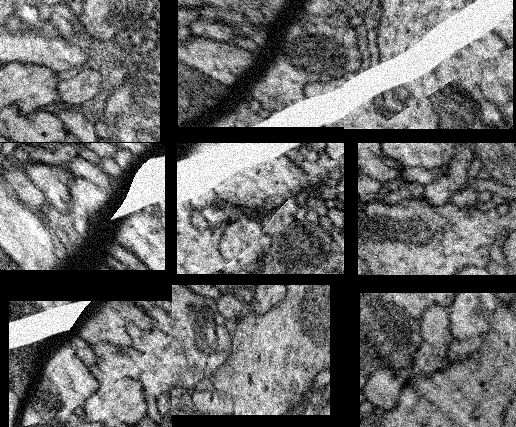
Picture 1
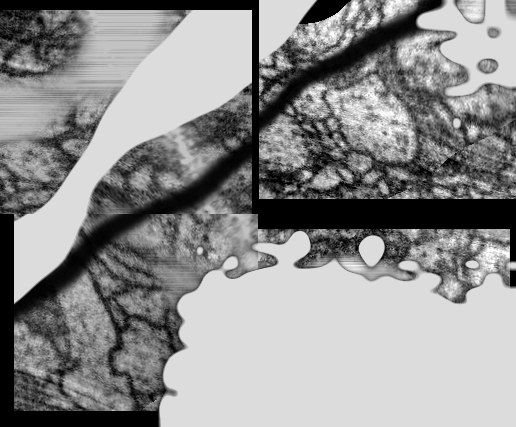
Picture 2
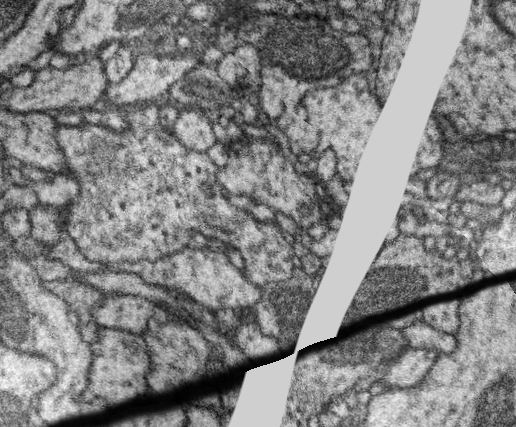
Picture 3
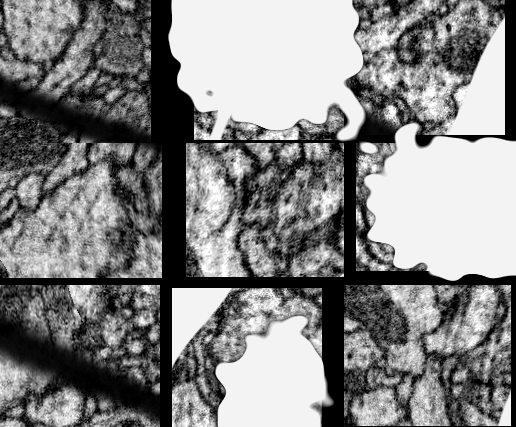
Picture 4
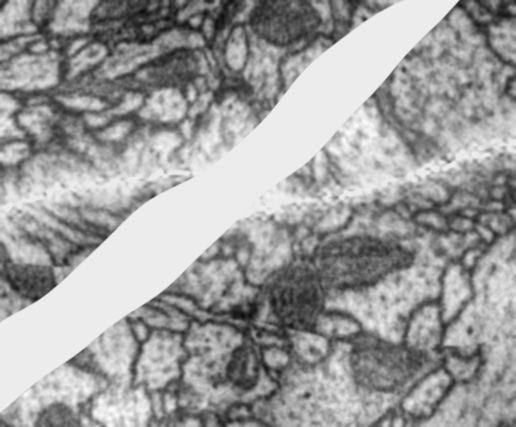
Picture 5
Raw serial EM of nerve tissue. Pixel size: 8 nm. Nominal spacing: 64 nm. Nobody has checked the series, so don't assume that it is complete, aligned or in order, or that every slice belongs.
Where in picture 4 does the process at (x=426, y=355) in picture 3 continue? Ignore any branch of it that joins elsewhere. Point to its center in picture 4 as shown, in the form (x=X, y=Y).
(x=30, y=190)

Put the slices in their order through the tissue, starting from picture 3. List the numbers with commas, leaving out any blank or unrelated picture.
3, 5, 2, 1, 4

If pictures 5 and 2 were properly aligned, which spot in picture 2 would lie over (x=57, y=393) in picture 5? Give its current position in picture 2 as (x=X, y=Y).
(x=21, y=355)

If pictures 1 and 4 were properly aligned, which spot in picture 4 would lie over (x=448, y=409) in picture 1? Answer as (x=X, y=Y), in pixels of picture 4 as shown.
(x=76, y=208)

